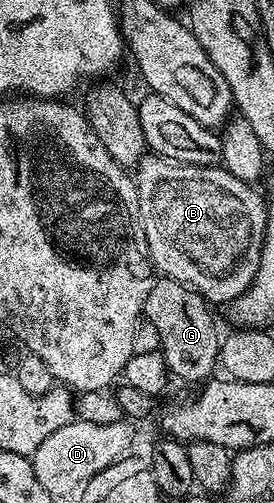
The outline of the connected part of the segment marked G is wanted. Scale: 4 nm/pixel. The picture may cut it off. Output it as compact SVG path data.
M165 276L153 280L144 304L144 317L158 330L161 340L159 352L163 353L173 378L204 383L215 374L212 372L217 372L222 333L216 330L212 312L213 306L190 286Z

